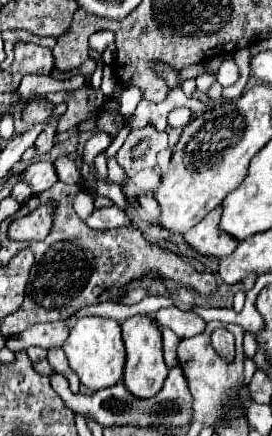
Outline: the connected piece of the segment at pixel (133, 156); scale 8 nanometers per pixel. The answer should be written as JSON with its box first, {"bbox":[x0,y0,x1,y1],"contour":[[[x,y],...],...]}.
{"bbox":[115,124,167,178],"contour":[[[149,124],[141,130],[129,132],[115,158],[131,178],[143,168],[155,168],[155,156],[163,148],[167,148],[167,134],[161,134],[155,126]]]}

